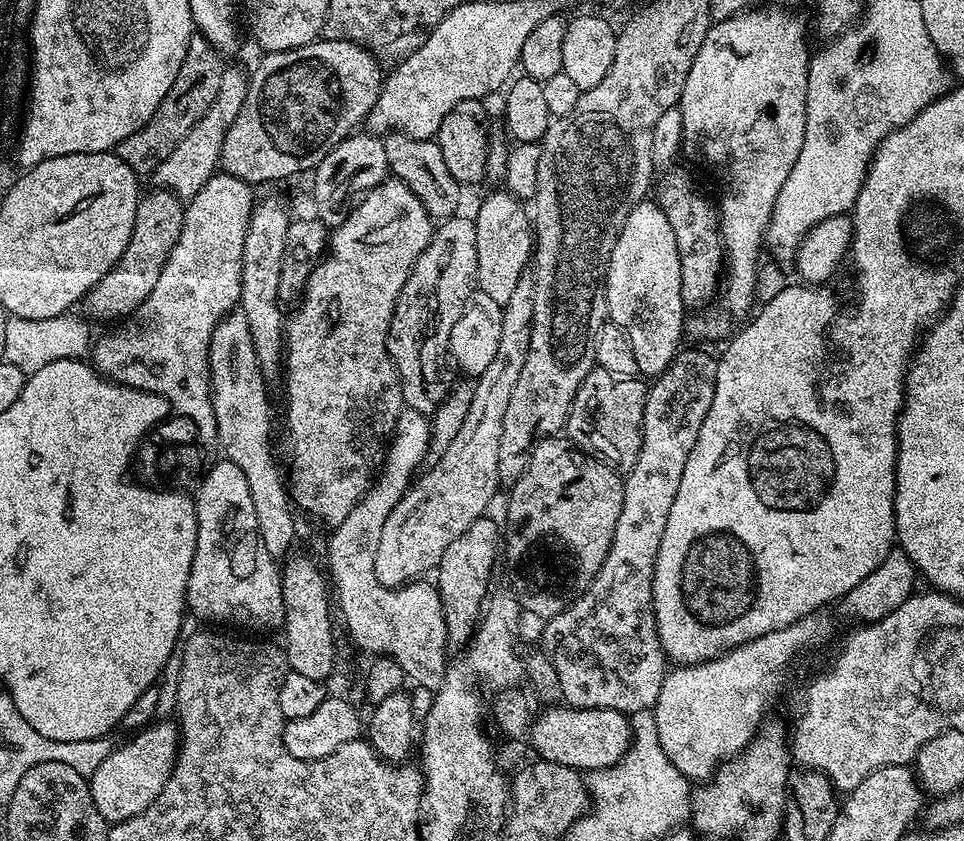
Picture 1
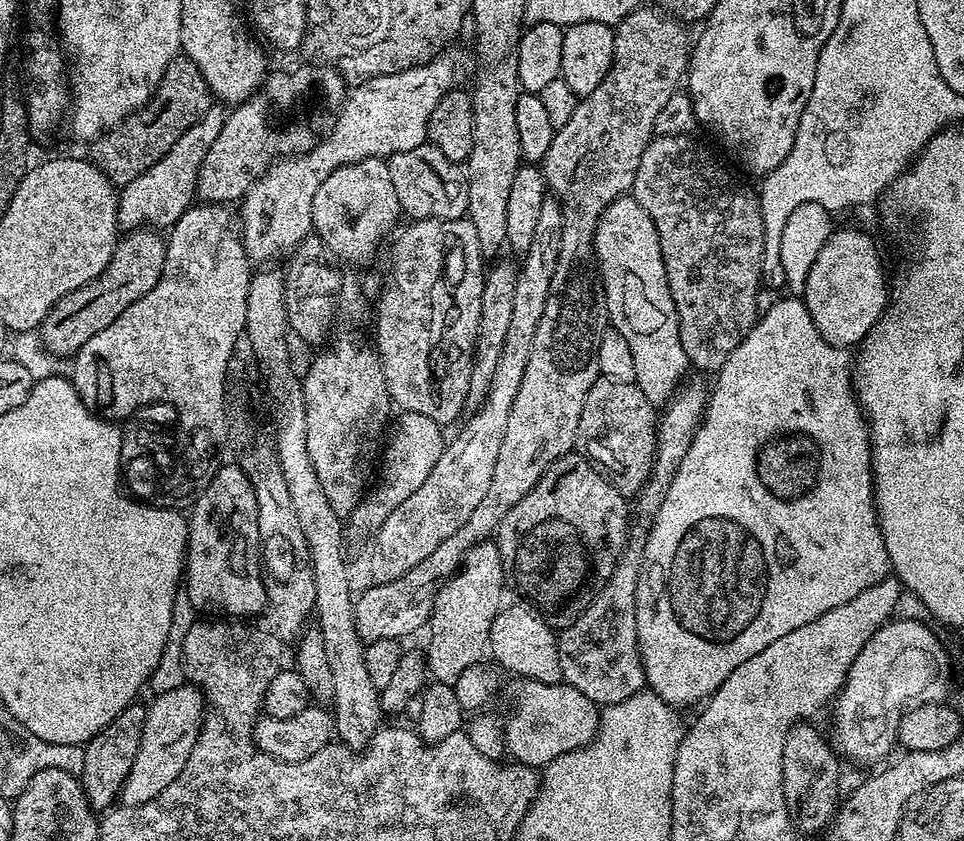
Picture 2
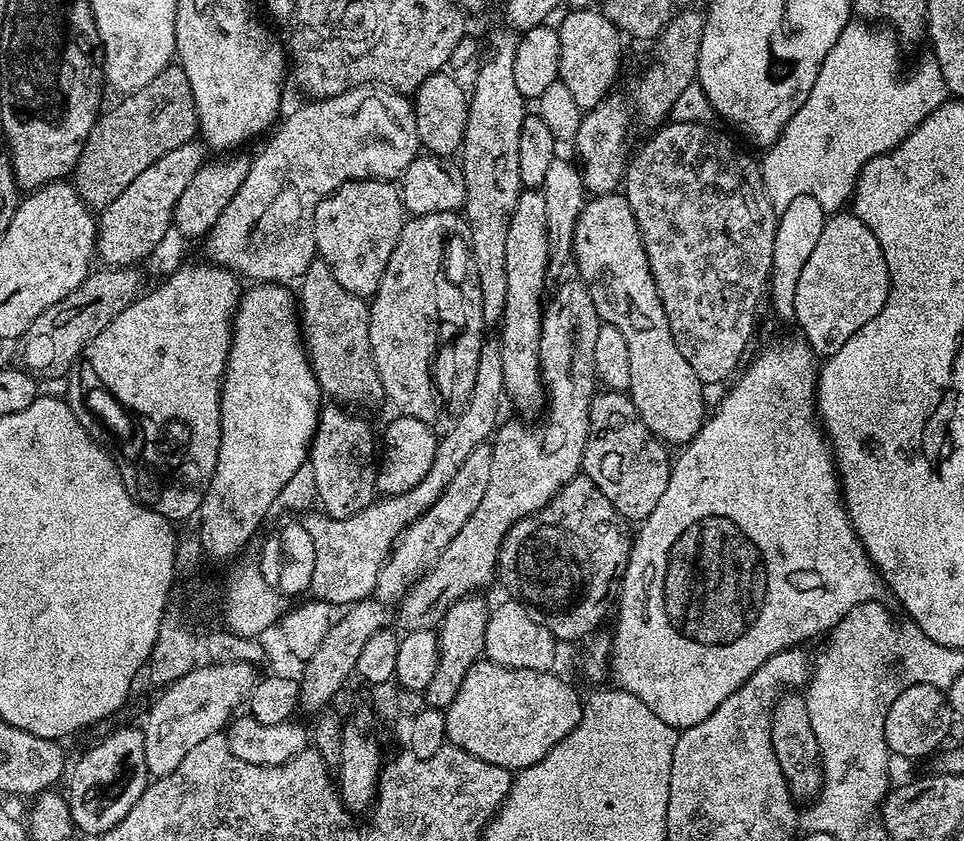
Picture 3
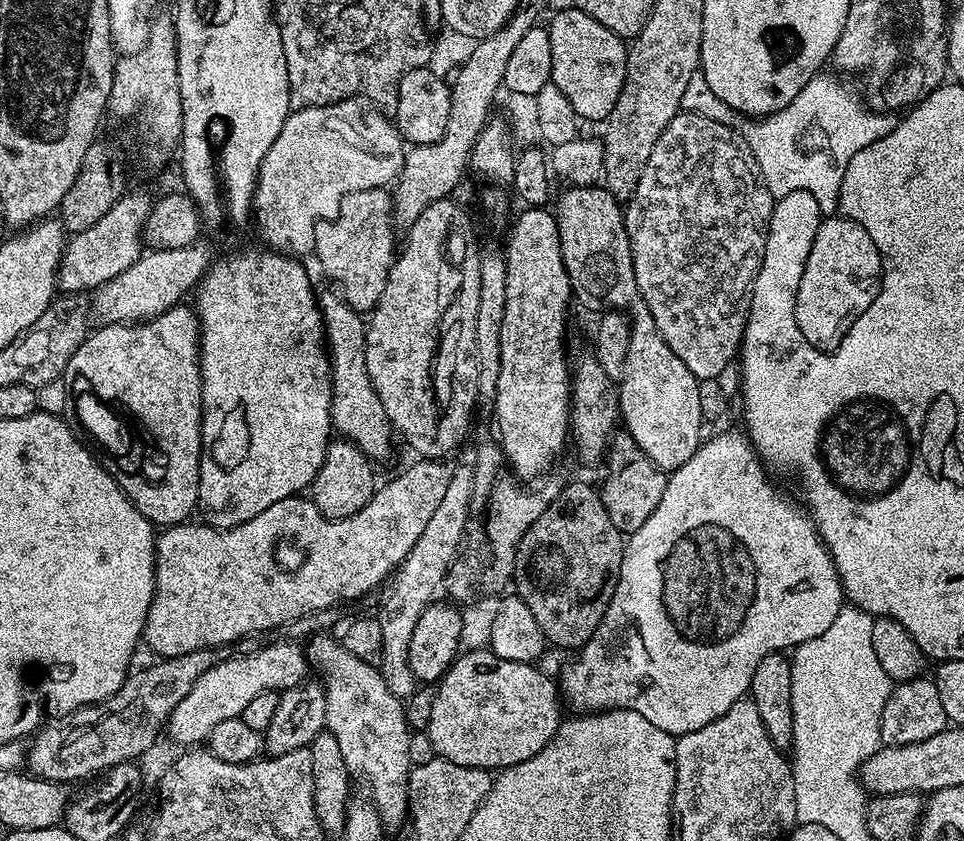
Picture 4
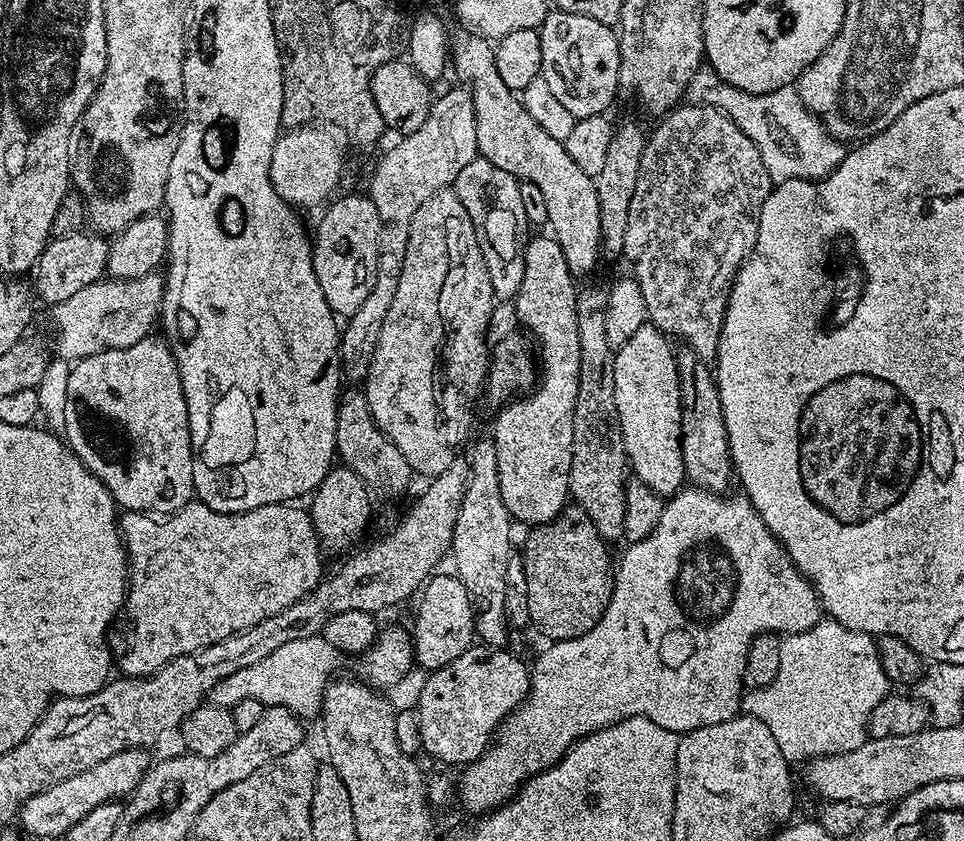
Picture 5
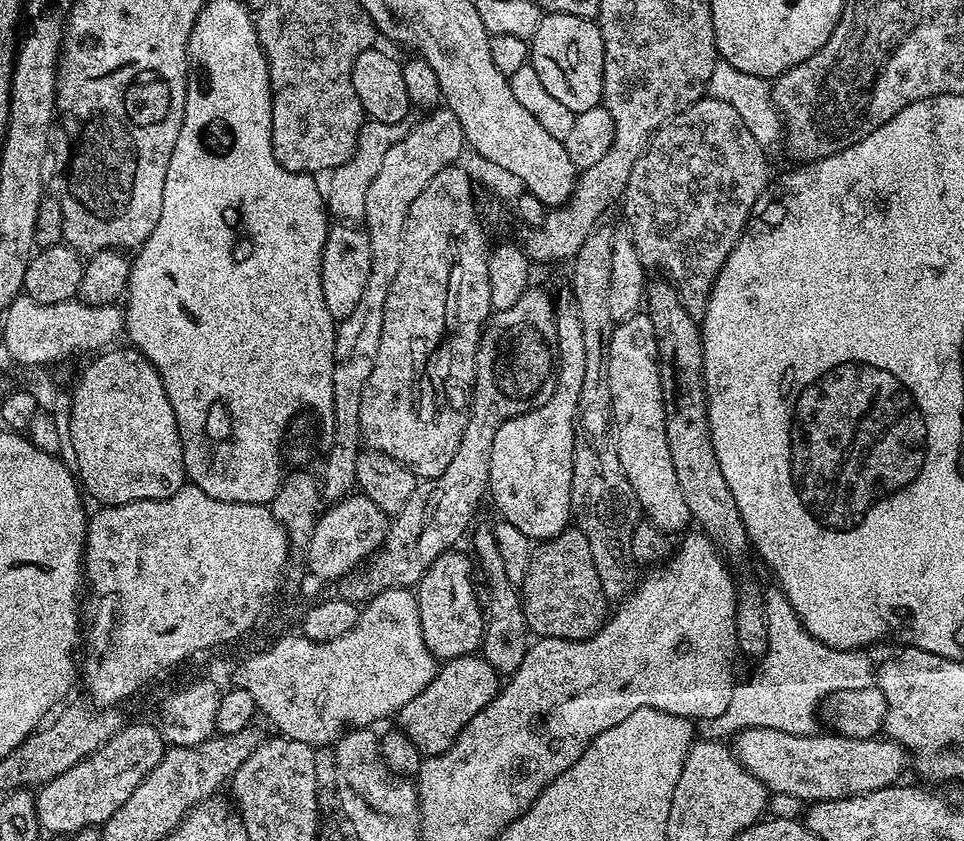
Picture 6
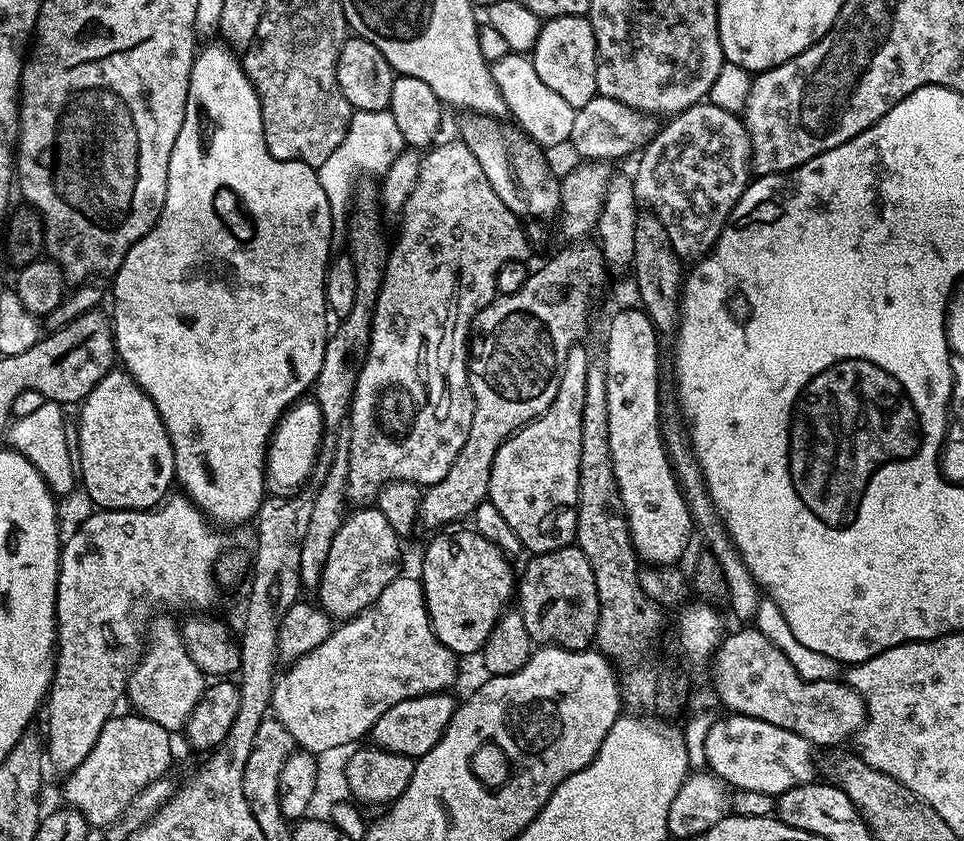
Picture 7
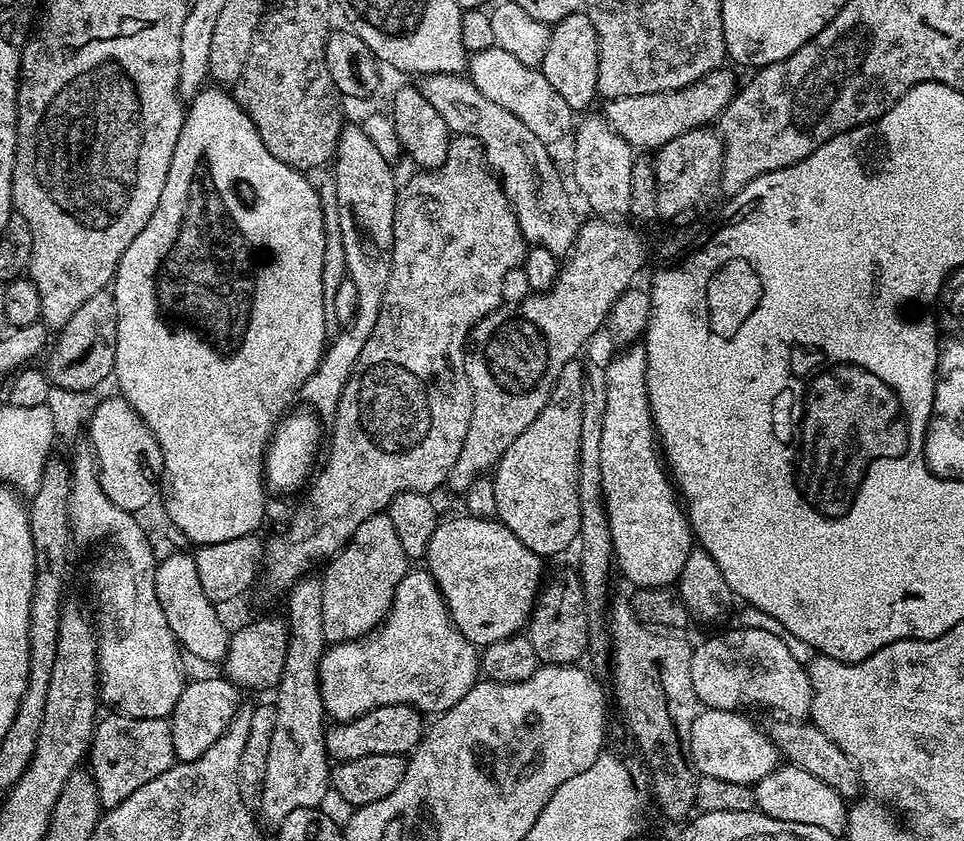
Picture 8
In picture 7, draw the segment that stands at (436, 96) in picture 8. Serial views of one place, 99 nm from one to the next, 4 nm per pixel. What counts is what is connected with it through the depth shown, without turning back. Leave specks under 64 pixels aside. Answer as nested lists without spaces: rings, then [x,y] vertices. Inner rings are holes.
[[[475,114],[461,115],[459,139],[464,141],[478,158],[478,166],[482,166],[482,174],[494,186],[494,194],[502,198],[515,216],[533,220],[551,221],[560,210],[561,177],[552,173],[545,153],[525,132],[503,128],[490,116]]]

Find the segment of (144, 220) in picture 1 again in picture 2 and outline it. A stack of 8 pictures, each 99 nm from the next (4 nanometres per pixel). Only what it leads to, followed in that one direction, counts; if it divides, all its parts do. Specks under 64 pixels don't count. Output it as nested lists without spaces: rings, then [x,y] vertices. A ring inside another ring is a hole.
[[[137,228],[125,236],[128,237],[125,240],[123,237],[117,243],[108,268],[102,270],[96,280],[62,297],[40,324],[39,338],[45,351],[53,357],[75,357],[78,349],[86,346],[94,334],[106,330],[106,326],[110,326],[110,322],[114,322],[114,318],[118,318],[126,306],[138,302],[138,298],[154,290],[158,278],[162,278],[164,259],[168,253],[165,237],[150,228]]]

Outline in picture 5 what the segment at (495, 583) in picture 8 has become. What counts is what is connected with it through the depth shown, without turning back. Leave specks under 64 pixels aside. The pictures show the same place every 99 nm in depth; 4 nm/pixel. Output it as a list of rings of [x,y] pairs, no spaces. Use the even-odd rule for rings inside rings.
[[[449,574],[449,576],[440,575],[433,575],[423,585],[418,596],[420,605],[416,608],[416,621],[410,624],[415,663],[419,667],[421,664],[424,670],[428,672],[437,672],[442,666],[454,662],[454,658],[458,658],[458,654],[462,654],[467,648],[473,647],[474,644],[474,601],[468,594],[468,587],[455,574]]]

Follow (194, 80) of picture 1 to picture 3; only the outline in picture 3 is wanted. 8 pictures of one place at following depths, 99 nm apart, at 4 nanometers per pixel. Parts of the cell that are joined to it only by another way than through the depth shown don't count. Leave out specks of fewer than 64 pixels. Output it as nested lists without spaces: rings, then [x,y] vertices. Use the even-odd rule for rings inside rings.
[[[173,62],[149,84],[127,93],[109,112],[108,109],[101,111],[96,117],[76,163],[76,193],[93,210],[110,206],[146,166],[154,166],[162,154],[170,154],[170,150],[178,150],[178,146],[193,143],[199,127],[190,78],[186,78],[186,70],[182,70],[179,63]]]

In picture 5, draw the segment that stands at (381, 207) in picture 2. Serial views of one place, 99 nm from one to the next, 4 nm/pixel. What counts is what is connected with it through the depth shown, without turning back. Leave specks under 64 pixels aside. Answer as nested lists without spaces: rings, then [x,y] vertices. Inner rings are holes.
[[[339,196],[323,209],[324,217],[316,232],[314,228],[312,261],[318,286],[322,286],[322,294],[330,310],[337,317],[347,318],[358,310],[358,306],[362,306],[362,302],[366,302],[370,289],[374,287],[374,274],[378,270],[380,219],[371,196]]]

